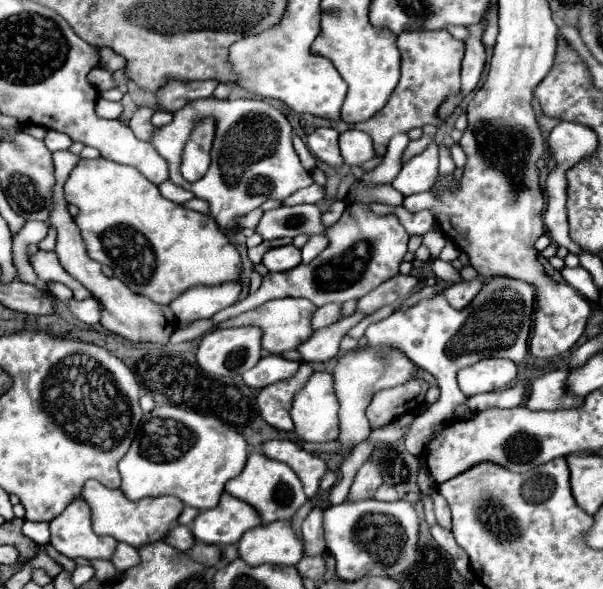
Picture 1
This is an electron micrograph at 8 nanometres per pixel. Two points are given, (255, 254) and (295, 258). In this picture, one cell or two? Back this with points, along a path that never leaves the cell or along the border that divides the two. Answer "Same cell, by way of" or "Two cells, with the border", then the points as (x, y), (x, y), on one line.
Two cells, with the border (262, 263), (263, 256), (269, 250), (281, 246), (291, 245), (292, 243)

